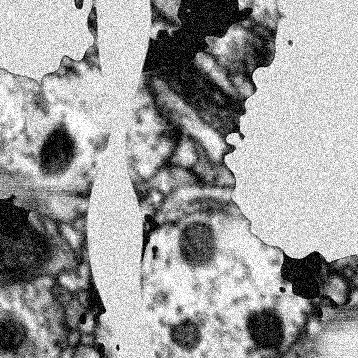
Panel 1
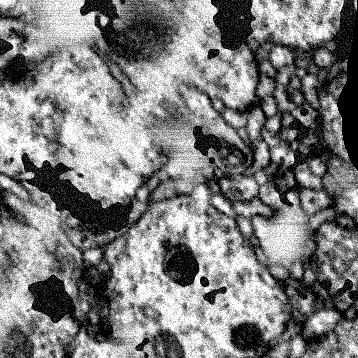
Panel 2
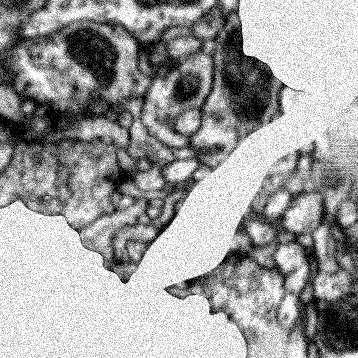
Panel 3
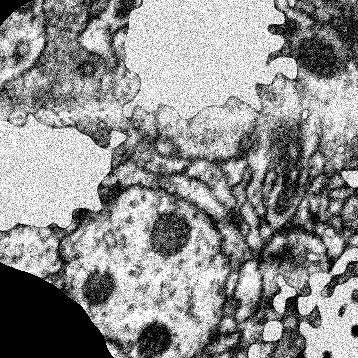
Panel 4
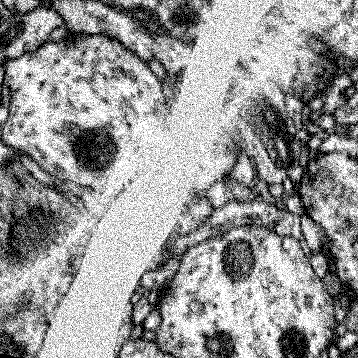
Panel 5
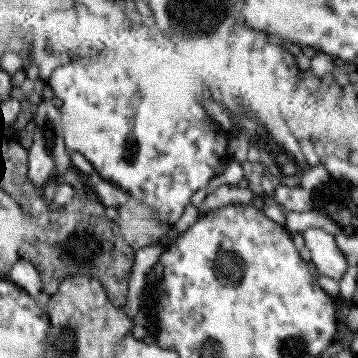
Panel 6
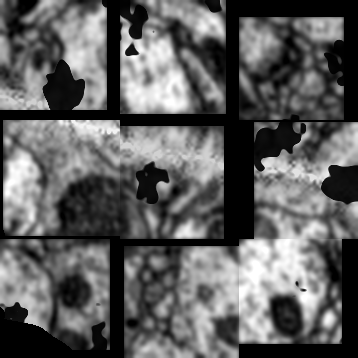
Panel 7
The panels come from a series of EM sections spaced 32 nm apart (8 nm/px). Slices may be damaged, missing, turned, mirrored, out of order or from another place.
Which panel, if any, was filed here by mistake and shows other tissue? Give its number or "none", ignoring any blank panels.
3

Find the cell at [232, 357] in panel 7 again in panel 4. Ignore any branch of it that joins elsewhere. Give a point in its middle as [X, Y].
[144, 269]

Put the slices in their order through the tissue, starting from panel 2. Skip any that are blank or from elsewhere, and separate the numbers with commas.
2, 6, 4, 5, 1, 7

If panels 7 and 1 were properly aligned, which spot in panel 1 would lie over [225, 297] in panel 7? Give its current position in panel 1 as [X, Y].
[177, 301]

